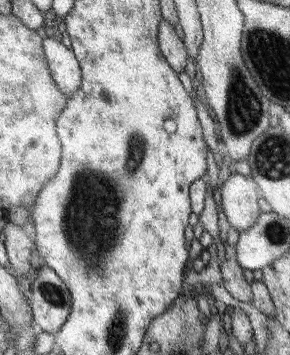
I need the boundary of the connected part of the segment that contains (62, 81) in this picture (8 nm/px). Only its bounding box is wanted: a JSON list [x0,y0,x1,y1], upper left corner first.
[42,36,82,98]

